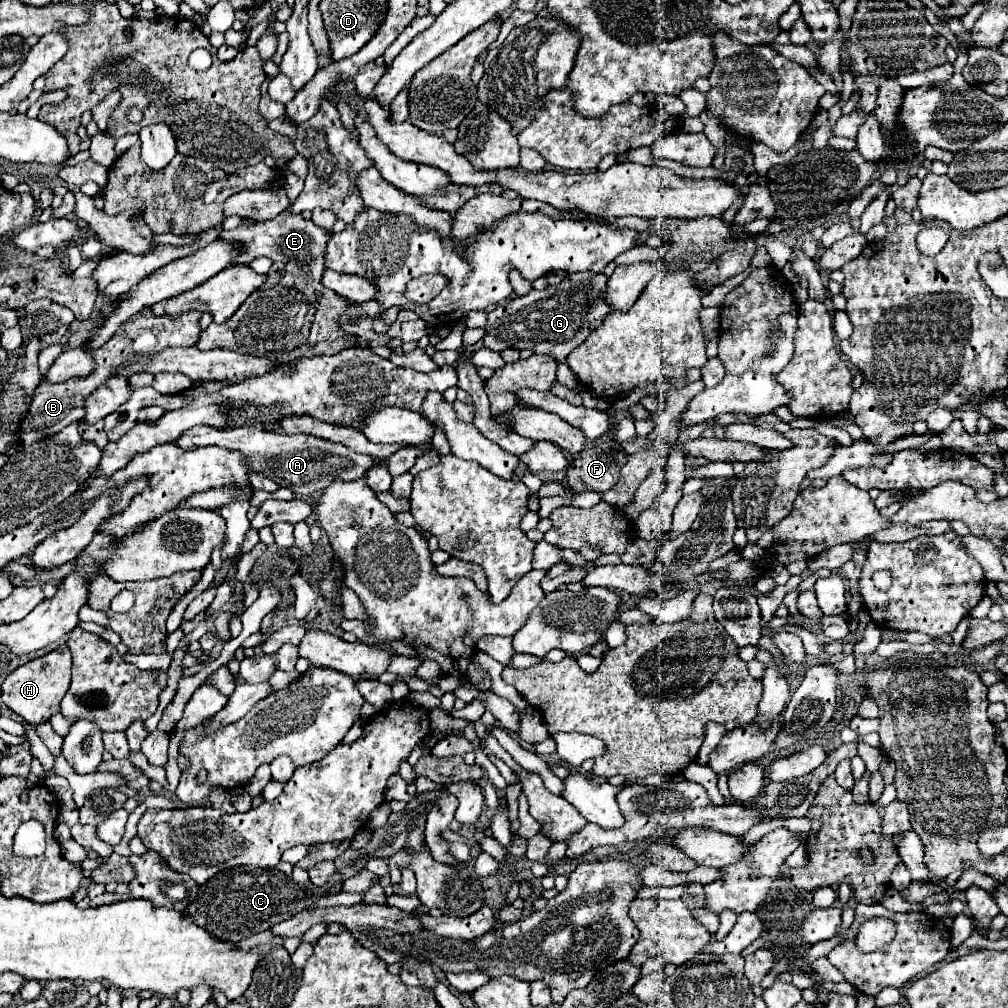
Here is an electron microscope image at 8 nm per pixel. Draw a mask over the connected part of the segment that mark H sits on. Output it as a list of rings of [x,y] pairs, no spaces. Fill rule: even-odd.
[[[61,644],[57,650],[41,658],[35,658],[15,668],[11,674],[7,674],[1,686],[1,700],[25,722],[37,726],[41,722],[47,722],[53,714],[59,712],[59,702],[67,694],[69,682],[71,682],[71,652],[67,644]]]

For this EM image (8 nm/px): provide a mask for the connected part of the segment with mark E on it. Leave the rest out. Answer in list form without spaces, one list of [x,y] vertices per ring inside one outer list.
[[[279,214],[273,220],[267,222],[257,222],[249,228],[241,226],[231,232],[221,232],[221,238],[241,242],[243,252],[237,256],[237,264],[249,264],[257,256],[267,256],[273,262],[297,262],[297,264],[311,264],[313,256],[323,256],[325,246],[331,238],[331,232],[325,228],[317,228],[311,220],[303,220],[303,216],[293,216],[293,214]]]

